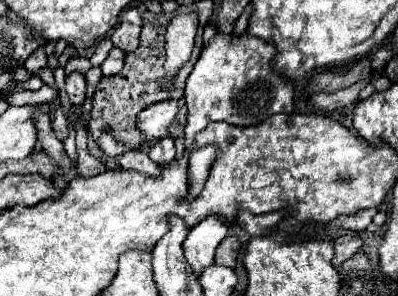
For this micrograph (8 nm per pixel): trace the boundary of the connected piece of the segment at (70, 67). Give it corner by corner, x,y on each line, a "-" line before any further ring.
73,57
65,65
65,75
69,75
71,71
79,71
79,73
85,75
89,69
91,69
91,63
89,63
87,57

